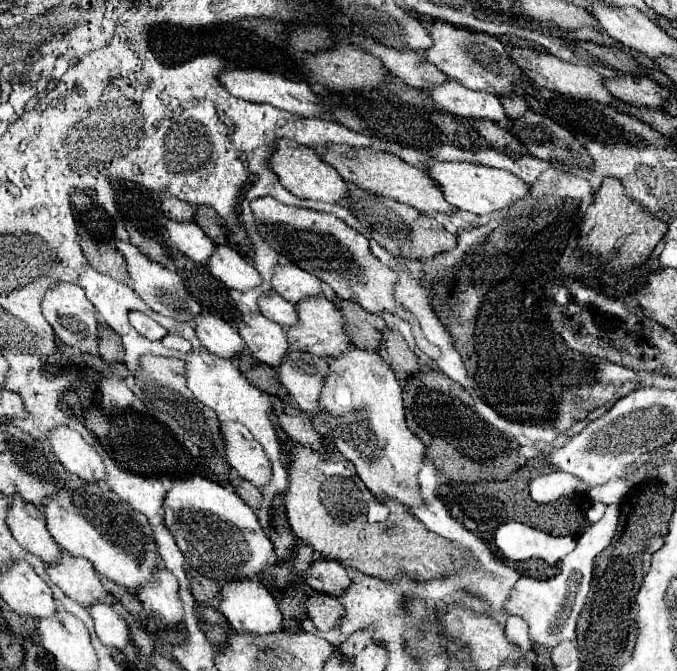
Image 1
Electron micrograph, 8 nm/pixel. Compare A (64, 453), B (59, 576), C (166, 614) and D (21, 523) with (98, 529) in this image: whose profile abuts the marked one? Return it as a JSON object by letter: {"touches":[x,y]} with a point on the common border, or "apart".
{"A":{"touches":[85,479]},"B":{"touches":[82,557]},"C":{"touches":[147,580]},"D":{"touches":[49,531]}}

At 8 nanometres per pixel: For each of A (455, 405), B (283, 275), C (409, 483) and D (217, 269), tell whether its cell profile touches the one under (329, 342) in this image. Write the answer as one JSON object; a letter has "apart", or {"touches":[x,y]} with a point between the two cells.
{"A":"apart","B":{"touches":[307,296]},"C":{"touches":[339,353]},"D":"apart"}

